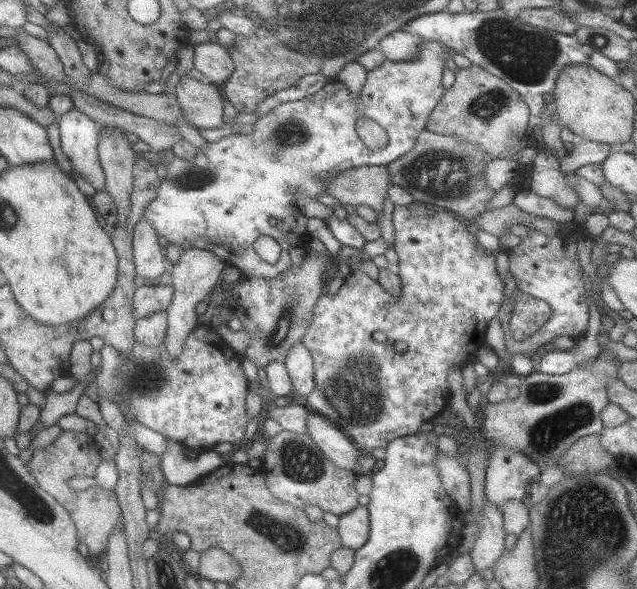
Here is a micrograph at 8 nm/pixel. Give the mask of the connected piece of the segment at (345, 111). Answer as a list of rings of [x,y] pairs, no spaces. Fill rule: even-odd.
[[[423,39],[422,45],[420,46],[420,53],[415,60],[407,61],[407,62],[393,62],[392,60],[385,59],[385,63],[377,66],[377,68],[370,70],[367,72],[367,81],[365,82],[365,86],[363,86],[363,90],[361,90],[361,96],[351,95],[349,92],[349,87],[345,86],[343,82],[338,80],[333,82],[327,82],[325,88],[321,88],[319,92],[316,94],[307,96],[303,99],[297,101],[285,102],[277,106],[277,108],[273,108],[273,111],[269,112],[267,116],[263,116],[260,118],[256,124],[254,125],[254,132],[252,134],[236,134],[230,135],[224,138],[221,138],[218,142],[207,142],[207,146],[204,149],[197,150],[197,155],[193,160],[183,160],[175,156],[175,158],[171,159],[168,162],[168,167],[166,170],[162,171],[163,179],[161,181],[161,186],[159,189],[158,197],[155,200],[149,203],[147,209],[145,209],[144,219],[156,228],[157,234],[159,236],[165,236],[167,240],[171,243],[175,243],[176,245],[182,246],[184,250],[186,248],[202,248],[205,250],[209,250],[211,248],[211,244],[217,244],[219,246],[224,246],[224,248],[229,252],[232,258],[235,260],[235,264],[238,266],[239,270],[243,274],[253,275],[254,277],[274,277],[277,274],[282,273],[285,269],[288,269],[291,264],[291,258],[289,257],[289,250],[295,248],[296,246],[307,247],[309,240],[311,240],[312,236],[307,232],[307,218],[301,210],[297,207],[297,202],[295,198],[296,192],[301,192],[307,198],[318,200],[318,195],[321,193],[326,193],[326,180],[334,175],[336,172],[347,170],[348,168],[353,168],[356,166],[386,166],[390,162],[397,160],[397,158],[404,156],[407,152],[413,150],[413,146],[417,142],[417,136],[420,136],[420,133],[425,130],[425,126],[429,121],[429,116],[433,113],[441,98],[445,95],[446,88],[443,87],[442,78],[443,78],[443,69],[445,68],[445,59],[449,56],[447,51],[450,48],[445,46],[441,42],[437,42],[436,40],[425,41]],[[367,117],[373,119],[377,124],[380,124],[383,129],[387,132],[388,142],[385,148],[373,152],[368,150],[365,144],[359,138],[356,132],[355,123],[359,118]],[[275,218],[283,221],[283,224],[279,224],[279,226],[273,227],[271,226],[269,219]],[[260,236],[270,236],[273,240],[276,240],[281,245],[281,254],[279,257],[279,261],[275,262],[275,264],[269,264],[269,262],[265,262],[263,258],[259,258],[259,254],[255,250],[254,244],[255,240]]]

